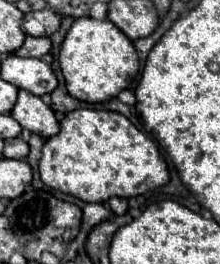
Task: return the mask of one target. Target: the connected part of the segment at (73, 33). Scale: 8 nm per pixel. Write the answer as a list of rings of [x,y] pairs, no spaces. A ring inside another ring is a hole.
[[[80,17],[72,23],[62,41],[58,61],[66,79],[68,93],[88,103],[108,101],[122,89],[128,89],[140,67],[132,41],[112,21],[94,21],[92,17]]]

